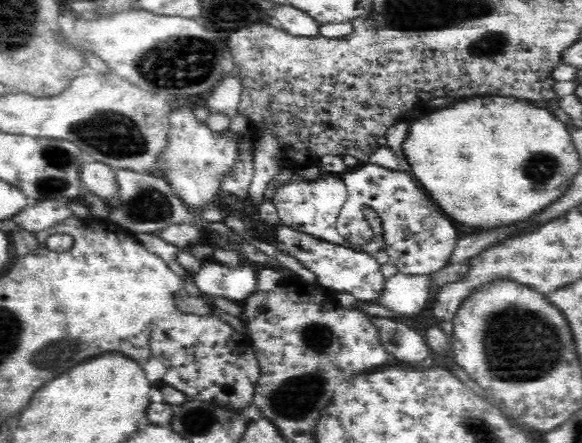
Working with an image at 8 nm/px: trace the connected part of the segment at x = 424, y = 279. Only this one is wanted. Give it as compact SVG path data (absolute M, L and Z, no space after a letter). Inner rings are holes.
M398 271L387 278L379 296L379 305L403 314L418 314L430 300L432 273L427 275L405 275Z

